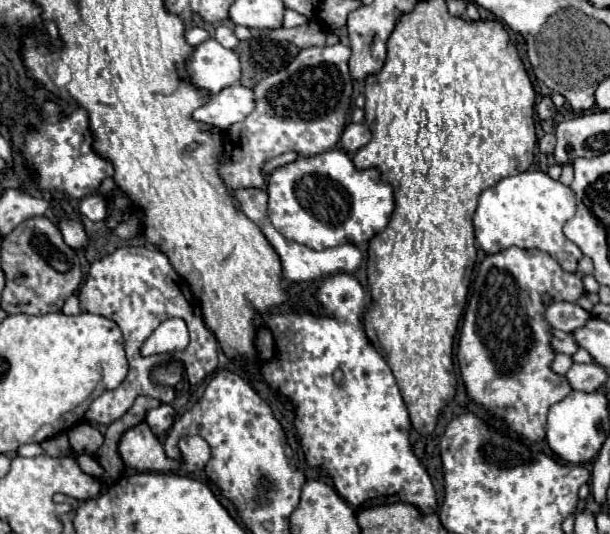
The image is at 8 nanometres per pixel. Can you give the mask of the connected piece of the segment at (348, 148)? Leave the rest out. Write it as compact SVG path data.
M349 123L341 135L341 149L345 153L355 153L365 143L369 143L369 139L371 139L371 131L367 129L365 123Z

